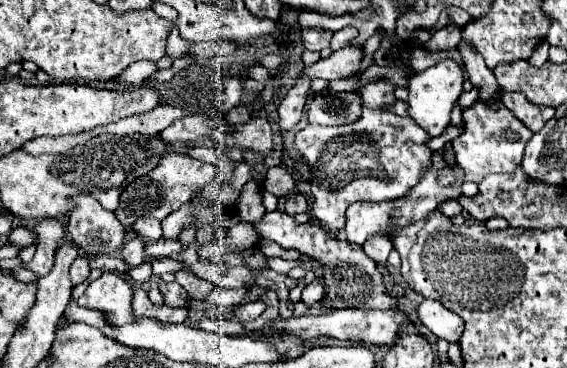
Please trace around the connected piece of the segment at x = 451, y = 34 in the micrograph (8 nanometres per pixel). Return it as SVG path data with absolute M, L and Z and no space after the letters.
M446 25L446 27L438 29L424 47L426 47L428 51L448 51L448 49L456 49L456 45L458 45L460 39L462 39L460 33L462 33L462 27Z

